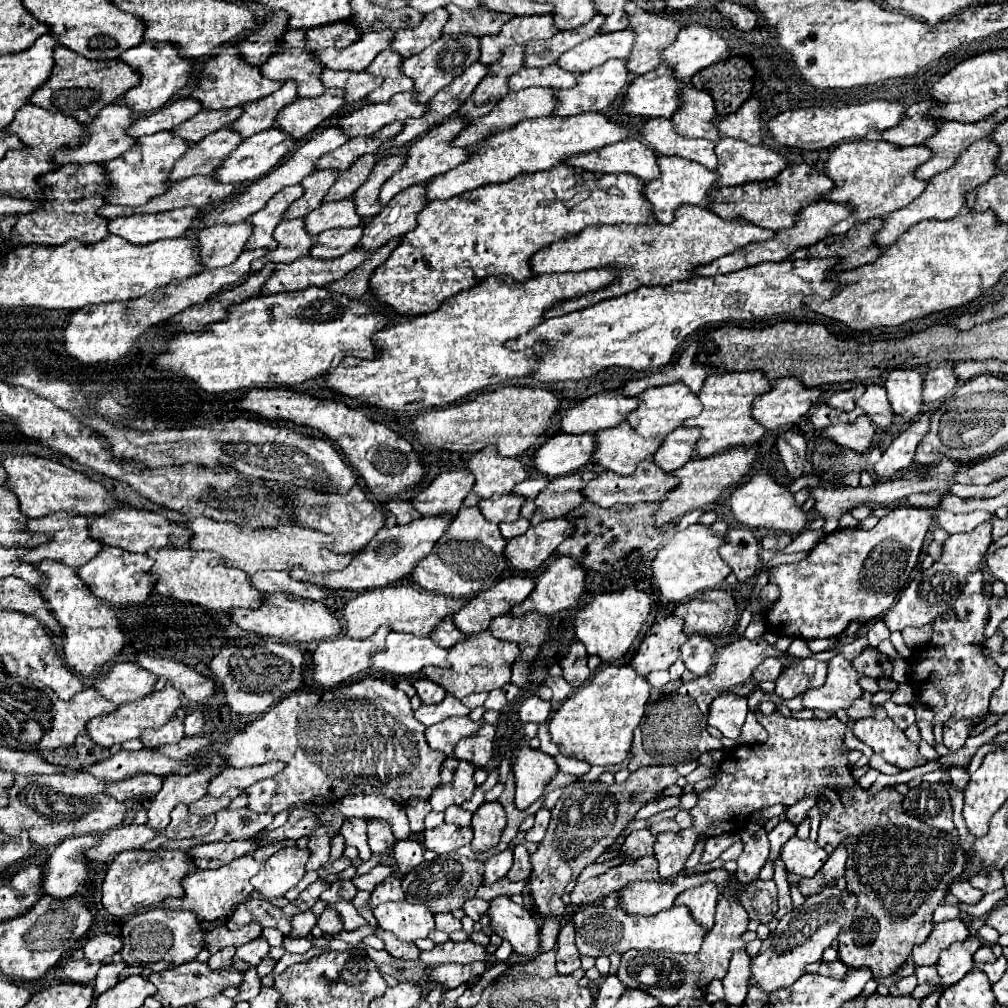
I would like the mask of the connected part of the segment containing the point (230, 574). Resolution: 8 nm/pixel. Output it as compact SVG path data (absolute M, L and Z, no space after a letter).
M162 547L146 553L154 559L152 575L156 575L154 589L160 595L174 597L178 601L190 601L216 611L228 611L234 607L260 607L264 595L250 585L244 571L230 567L224 559L212 551L192 551L188 547Z

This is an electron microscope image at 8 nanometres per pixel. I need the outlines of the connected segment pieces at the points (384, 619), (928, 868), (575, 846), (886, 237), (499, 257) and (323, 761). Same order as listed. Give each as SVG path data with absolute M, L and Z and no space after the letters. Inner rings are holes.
M390 585L384 589L366 591L366 593L358 595L356 599L350 599L344 605L344 609L342 609L344 635L352 637L352 639L368 639L378 627L386 625L392 631L428 637L444 617L452 615L454 611L462 609L464 605L466 605L466 599L454 599L448 595L420 591L414 585Z
M756 713L758 723L766 725L768 741L756 743L756 745L738 745L732 751L728 751L726 759L720 763L718 769L718 781L712 789L702 791L698 797L698 805L690 809L690 815L694 819L692 829L684 829L680 833L660 833L658 841L654 845L656 859L658 859L658 873L662 879L678 875L684 869L686 857L692 853L694 843L698 837L714 837L720 833L734 833L736 823L746 823L754 809L770 807L776 803L782 803L790 807L798 799L802 799L808 793L826 795L826 799L832 803L832 809L826 817L822 817L822 831L818 831L818 845L844 845L848 849L848 891L858 893L858 909L854 919L854 929L840 935L838 943L838 959L848 967L868 967L874 975L874 979L890 977L900 969L900 965L908 959L912 947L916 943L924 943L924 939L932 931L932 913L934 909L944 901L944 895L948 887L954 883L956 875L964 871L966 853L958 843L958 833L944 833L934 827L928 827L926 823L906 815L902 811L902 795L892 789L884 789L876 797L868 797L866 789L858 785L858 781L852 779L846 759L846 753L838 751L838 747L844 745L844 733L846 725L836 719L834 715L830 719L794 719L794 717L782 717L780 713L772 715L760 715Z
M650 765L636 769L624 783L614 783L606 787L602 781L590 781L566 787L552 809L546 837L530 855L532 875L528 883L536 905L540 905L540 913L556 915L558 919L562 919L564 903L560 897L564 893L564 887L574 881L586 865L594 863L606 847L616 841L622 829L636 817L640 807L656 799L666 787L674 785L676 779L678 771L674 765Z
M980 139L980 141L972 143L958 157L954 167L950 167L948 171L944 171L944 173L940 173L928 181L926 191L918 199L914 199L908 207L898 209L898 211L890 213L888 217L884 217L884 227L876 235L874 241L880 247L888 247L888 245L896 243L896 237L900 237L904 231L908 231L912 225L916 225L924 219L952 219L952 217L956 217L966 207L966 193L980 187L988 179L992 179L996 173L1000 173L998 163L996 163L998 155L1000 155L1000 145L992 139Z
M560 163L548 171L538 171L532 175L518 175L516 179L510 179L508 183L496 183L492 187L478 187L472 191L466 191L464 195L456 195L448 201L430 201L420 213L418 213L418 227L410 233L406 233L402 237L400 247L396 247L396 251L392 251L390 259L386 263L382 263L372 279L370 279L370 289L376 293L376 297L388 305L392 305L398 313L402 315L420 315L424 311L434 311L436 307L440 307L440 303L444 303L444 299L450 299L452 295L466 291L468 287L474 287L476 283L482 283L484 277L488 275L510 275L516 281L528 281L534 277L532 271L532 255L544 247L548 247L554 241L566 239L566 237L576 237L584 227L588 225L656 225L656 215L652 213L652 203L648 203L648 199L644 199L644 181L630 175L630 173L588 173L576 167L568 167L566 163ZM610 189L618 189L618 193L610 193Z
M366 677L352 685L338 685L322 693L296 691L284 697L280 703L276 703L262 717L248 723L244 733L236 735L228 747L220 749L220 755L228 759L230 767L258 765L272 759L280 759L288 763L288 767L280 775L266 781L258 781L256 785L246 789L250 797L248 807L256 813L286 811L292 803L308 801L318 795L342 799L348 793L384 793L396 803L406 803L410 797L428 799L430 791L436 785L440 785L438 773L432 773L432 771L440 771L444 755L436 753L432 757L432 751L428 751L428 745L424 741L424 733L412 731L412 723L418 723L418 721L414 721L414 715L410 713L414 711L410 707L410 699L406 697L406 693L394 687L392 683L384 679L376 679L376 677ZM406 747L412 749L410 753L416 753L416 755L410 755L408 765L406 765ZM432 763L438 765L438 769L428 767ZM432 775L436 775L436 779L422 779Z

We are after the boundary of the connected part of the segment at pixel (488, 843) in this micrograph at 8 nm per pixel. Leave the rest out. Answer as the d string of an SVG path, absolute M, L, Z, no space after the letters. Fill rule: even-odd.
M500 801L482 803L472 815L472 829L474 829L474 839L470 843L472 849L480 853L494 847L500 841L504 825L506 825L506 813Z

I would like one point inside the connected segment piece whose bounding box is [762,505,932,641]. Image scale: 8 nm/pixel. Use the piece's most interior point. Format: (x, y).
(851, 576)

